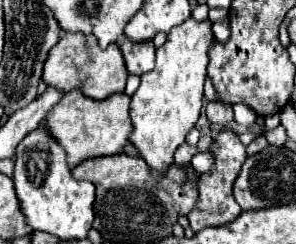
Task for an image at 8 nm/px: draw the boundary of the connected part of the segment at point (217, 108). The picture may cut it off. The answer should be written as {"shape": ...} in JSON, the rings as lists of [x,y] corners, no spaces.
{"shape":[[[213,101],[207,105],[207,119],[211,123],[217,123],[217,125],[223,125],[223,127],[229,127],[233,123],[233,107],[227,105],[227,103],[219,103],[219,101]]]}

